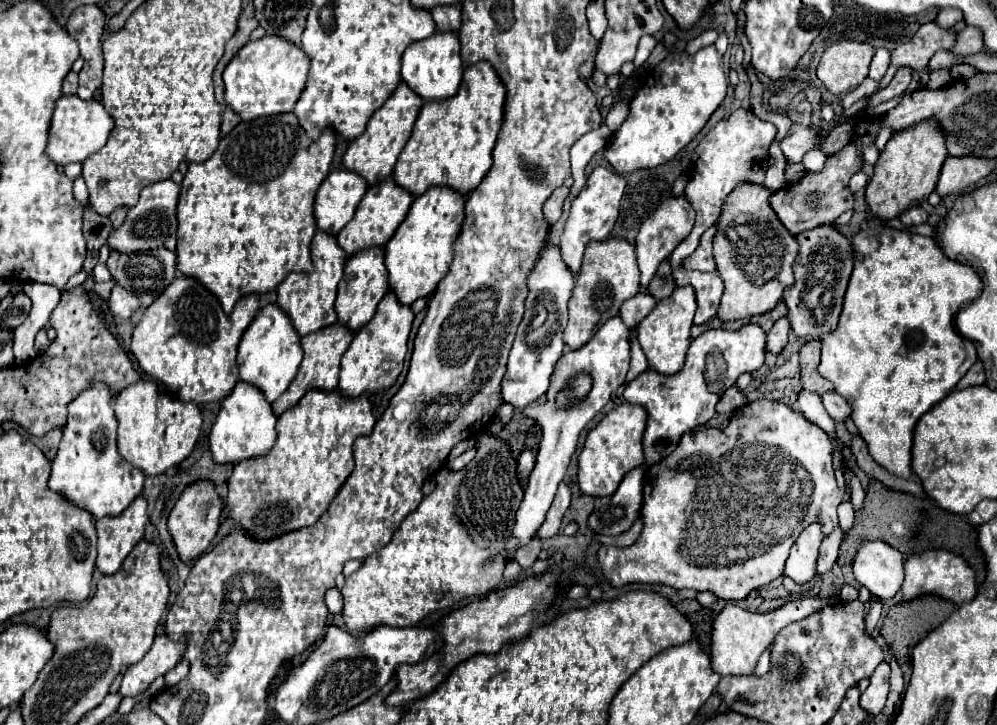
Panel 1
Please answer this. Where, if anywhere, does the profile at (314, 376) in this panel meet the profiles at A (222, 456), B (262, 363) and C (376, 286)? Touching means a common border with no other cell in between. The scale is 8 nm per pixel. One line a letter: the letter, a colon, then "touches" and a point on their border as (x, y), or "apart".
A: touches (272, 411)
B: touches (296, 373)
C: touches (346, 327)

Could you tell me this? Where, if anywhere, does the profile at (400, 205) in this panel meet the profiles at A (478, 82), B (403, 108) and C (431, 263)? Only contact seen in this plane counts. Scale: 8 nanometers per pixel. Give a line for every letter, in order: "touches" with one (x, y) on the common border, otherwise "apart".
A: touches (402, 187)
B: touches (380, 183)
C: touches (399, 224)

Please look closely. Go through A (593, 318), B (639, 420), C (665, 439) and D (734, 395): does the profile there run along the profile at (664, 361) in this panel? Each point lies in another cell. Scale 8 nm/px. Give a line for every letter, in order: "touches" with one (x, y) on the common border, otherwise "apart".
A: apart
B: apart
C: touches (676, 371)
D: apart

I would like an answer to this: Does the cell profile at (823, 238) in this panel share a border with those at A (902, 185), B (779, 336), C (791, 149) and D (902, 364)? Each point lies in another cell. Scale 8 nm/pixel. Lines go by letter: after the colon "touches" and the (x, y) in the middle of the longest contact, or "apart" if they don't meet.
A: apart
B: touches (789, 322)
C: apart
D: touches (845, 290)

